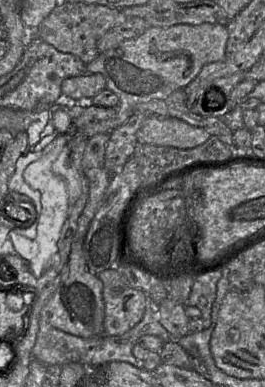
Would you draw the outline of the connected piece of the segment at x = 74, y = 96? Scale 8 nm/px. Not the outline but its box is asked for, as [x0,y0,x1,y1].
[61,73,106,102]

